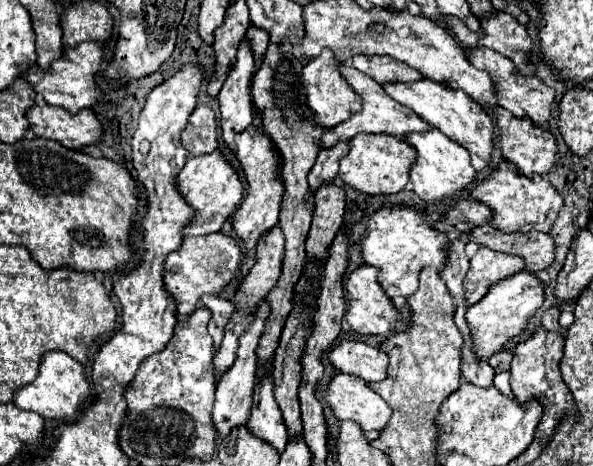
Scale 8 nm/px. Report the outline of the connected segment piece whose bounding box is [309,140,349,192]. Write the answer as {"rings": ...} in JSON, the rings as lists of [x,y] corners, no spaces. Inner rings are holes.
{"rings":[[[349,140],[339,142],[335,148],[323,148],[323,150],[319,152],[313,170],[309,172],[311,192],[315,192],[323,180],[333,180],[333,178],[337,176],[339,160],[347,154],[347,150],[349,150]]]}

